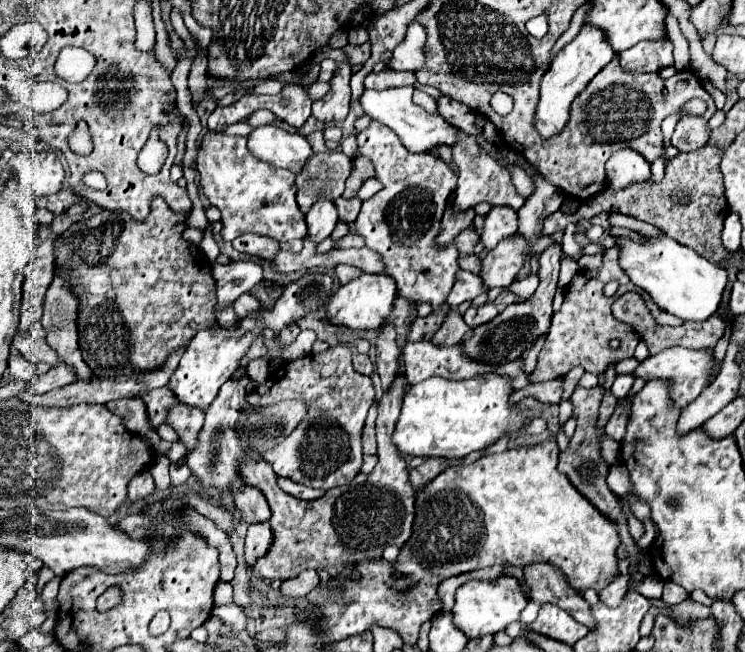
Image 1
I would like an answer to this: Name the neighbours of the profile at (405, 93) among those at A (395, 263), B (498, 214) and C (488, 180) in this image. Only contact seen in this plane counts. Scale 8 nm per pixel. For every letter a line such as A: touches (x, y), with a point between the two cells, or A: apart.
A: touches (401, 139)
B: apart
C: touches (456, 137)

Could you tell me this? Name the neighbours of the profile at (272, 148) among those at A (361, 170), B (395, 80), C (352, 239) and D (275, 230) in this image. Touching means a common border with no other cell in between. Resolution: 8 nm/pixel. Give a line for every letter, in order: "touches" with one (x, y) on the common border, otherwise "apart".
A: apart
B: apart
C: apart
D: touches (265, 159)

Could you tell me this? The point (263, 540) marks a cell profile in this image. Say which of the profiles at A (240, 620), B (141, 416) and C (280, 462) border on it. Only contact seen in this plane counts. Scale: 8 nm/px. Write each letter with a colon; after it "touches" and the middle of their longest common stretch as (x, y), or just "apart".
A: apart
B: apart
C: apart

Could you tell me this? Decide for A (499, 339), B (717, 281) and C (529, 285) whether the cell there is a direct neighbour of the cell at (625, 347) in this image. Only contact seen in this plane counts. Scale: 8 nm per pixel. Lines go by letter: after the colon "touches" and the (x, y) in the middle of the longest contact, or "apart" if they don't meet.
A: touches (549, 323)
B: touches (638, 286)
C: apart

